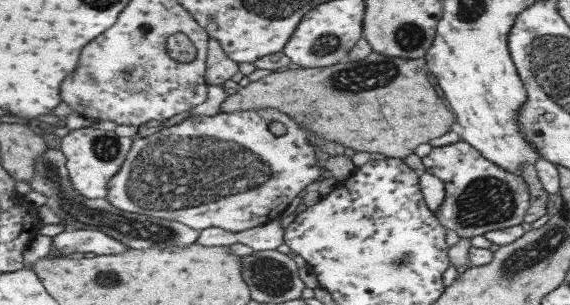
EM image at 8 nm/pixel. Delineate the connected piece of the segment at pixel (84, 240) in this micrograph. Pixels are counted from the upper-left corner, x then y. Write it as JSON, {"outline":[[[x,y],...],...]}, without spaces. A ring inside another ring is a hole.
{"outline":[[[64,230],[51,237],[51,248],[55,248],[62,257],[73,252],[92,252],[96,255],[118,254],[128,246],[95,230]]]}

